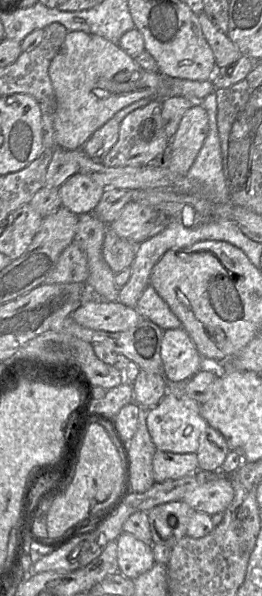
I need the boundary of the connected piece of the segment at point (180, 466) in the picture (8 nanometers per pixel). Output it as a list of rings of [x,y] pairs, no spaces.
[[[158,450],[153,456],[152,468],[155,483],[180,479],[199,470],[196,453],[175,454]]]

